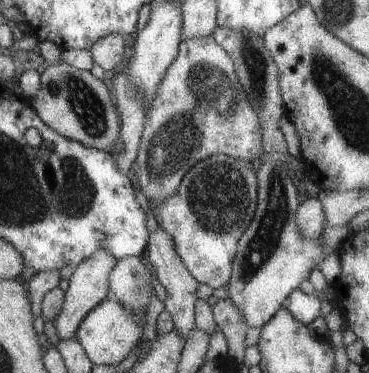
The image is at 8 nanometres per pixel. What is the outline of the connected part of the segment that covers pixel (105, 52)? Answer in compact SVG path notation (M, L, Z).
M118 33L101 36L90 46L89 51L94 64L102 70L112 70L124 58L125 37Z

